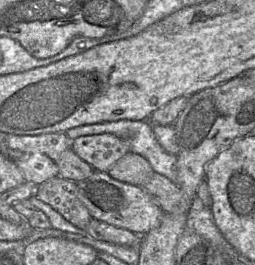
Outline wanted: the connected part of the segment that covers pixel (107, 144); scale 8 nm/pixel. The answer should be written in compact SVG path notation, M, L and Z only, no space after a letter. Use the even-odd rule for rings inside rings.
M110 133L79 136L71 141L71 148L82 160L90 164L94 171L100 172L108 172L118 160L130 153L129 141Z

